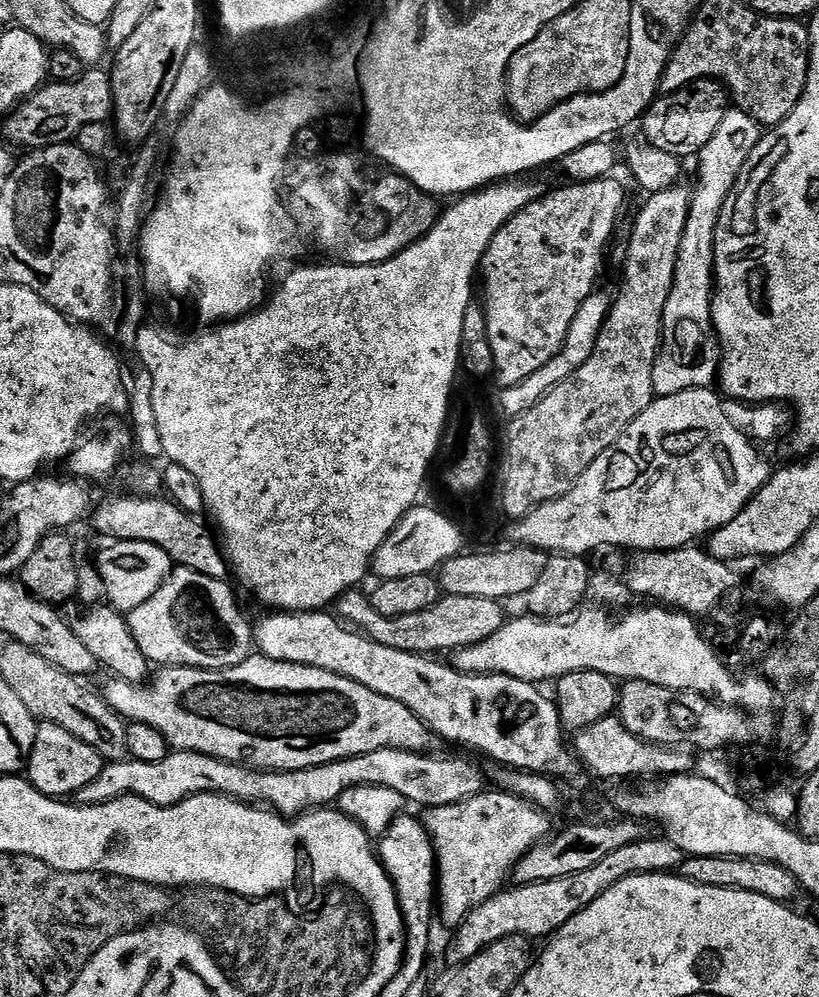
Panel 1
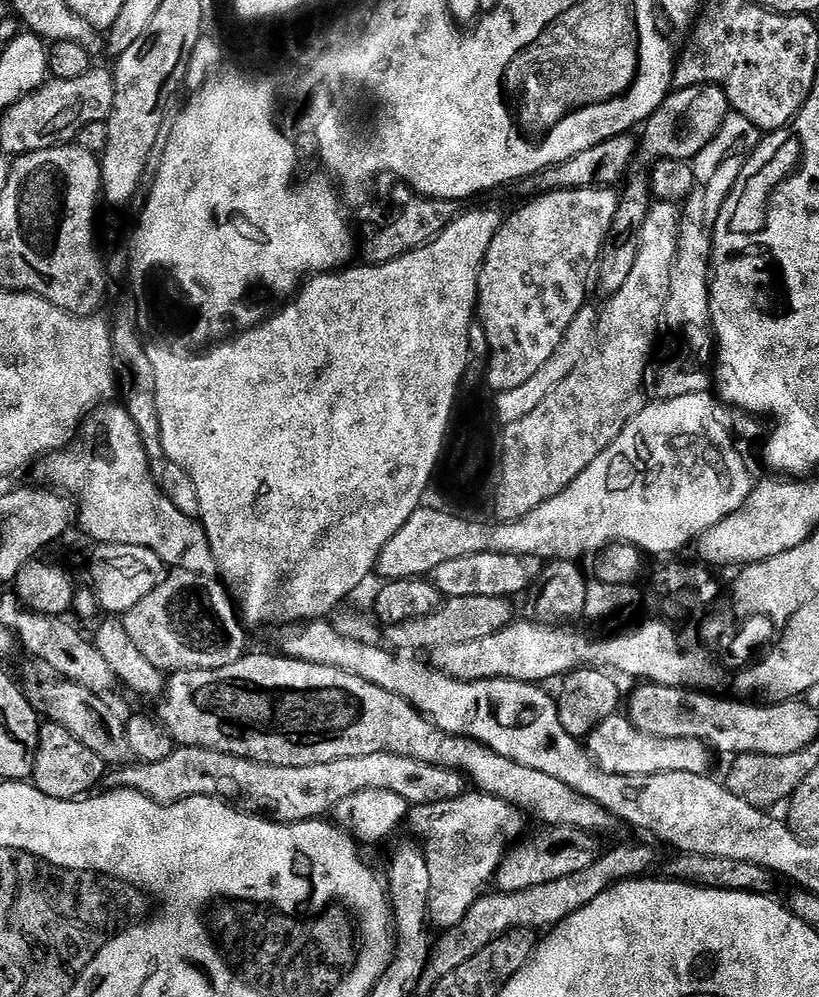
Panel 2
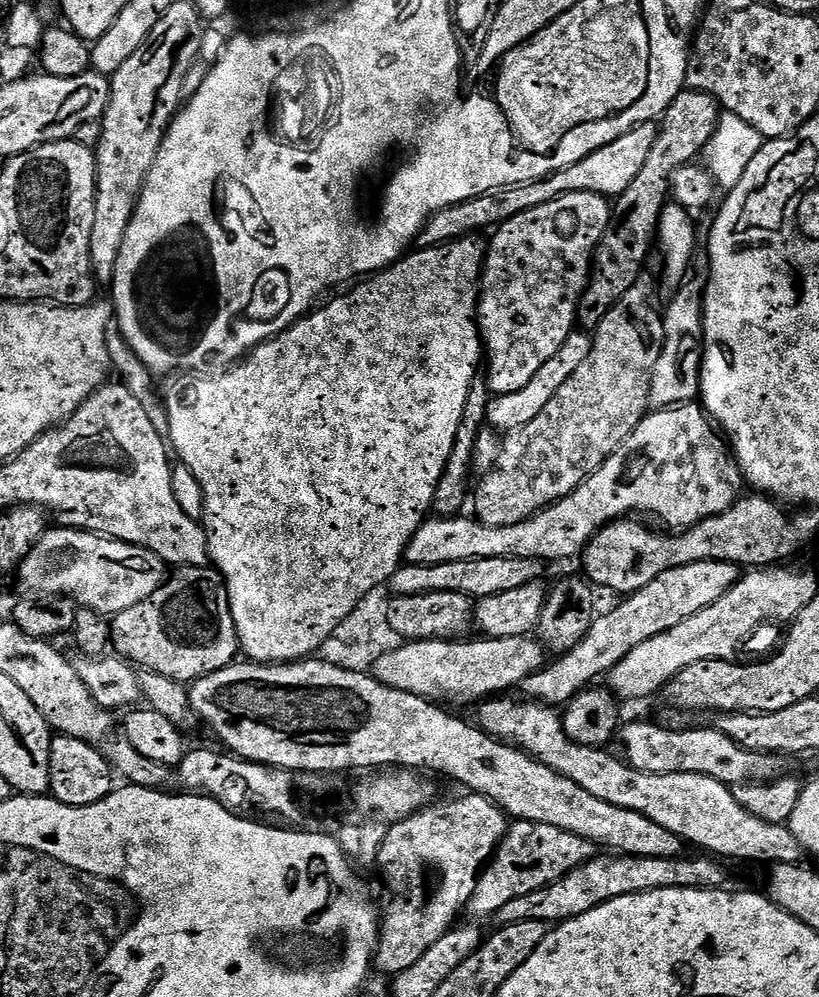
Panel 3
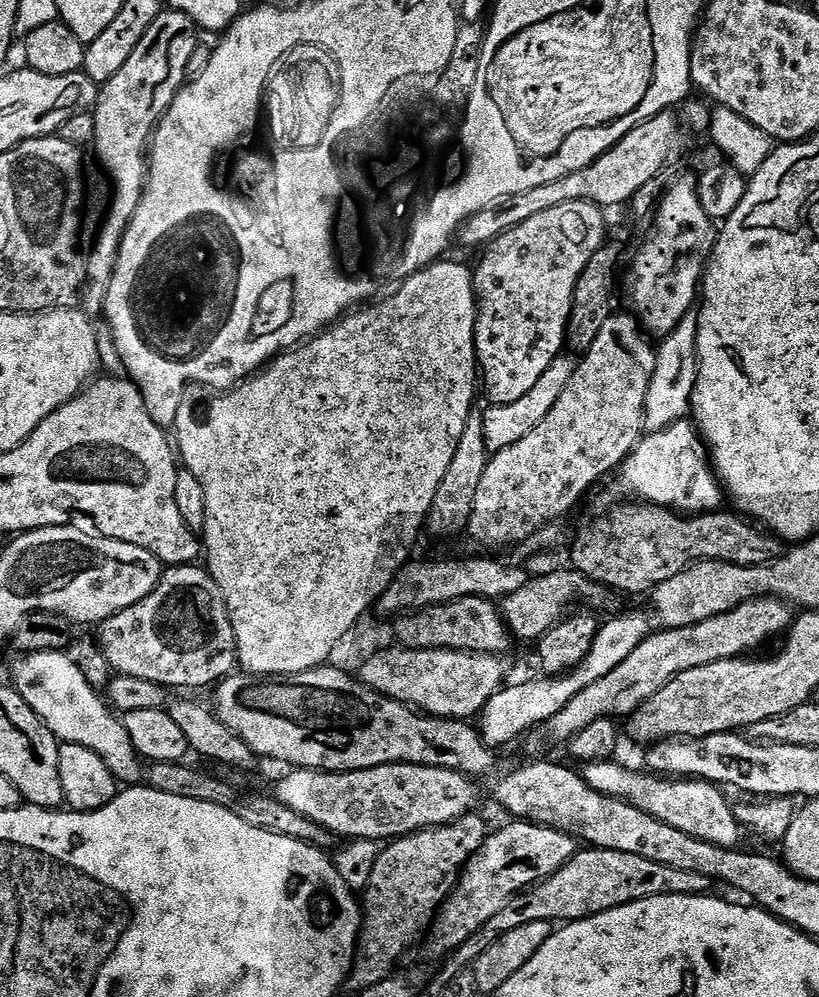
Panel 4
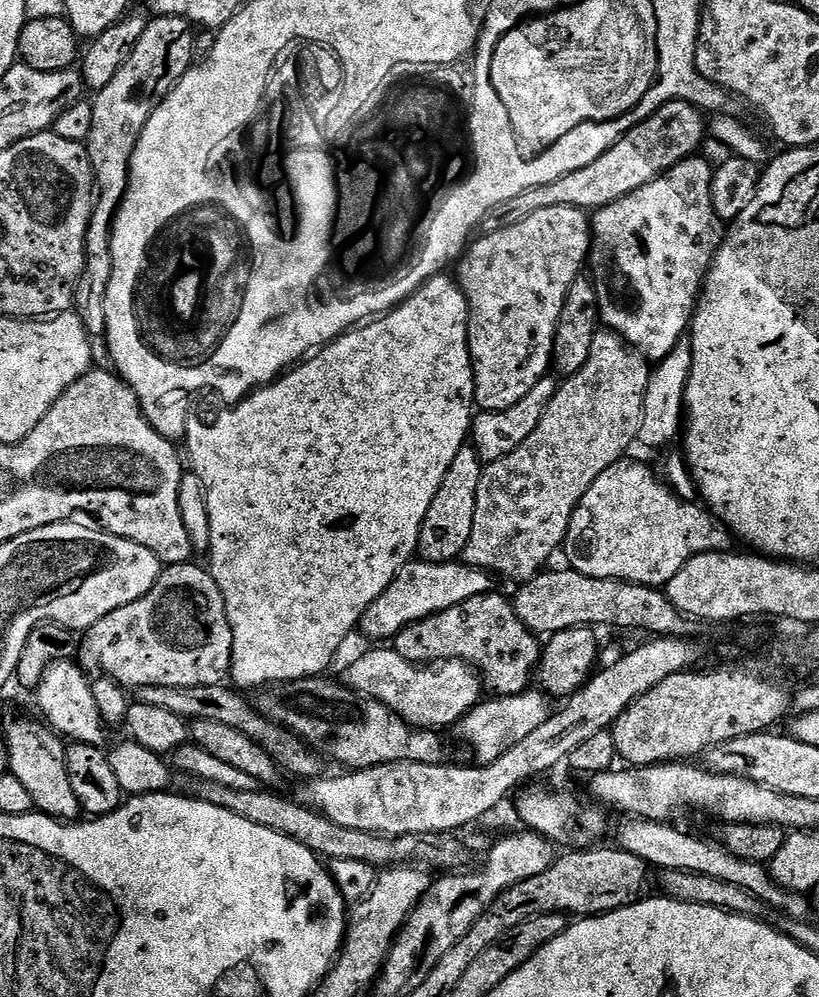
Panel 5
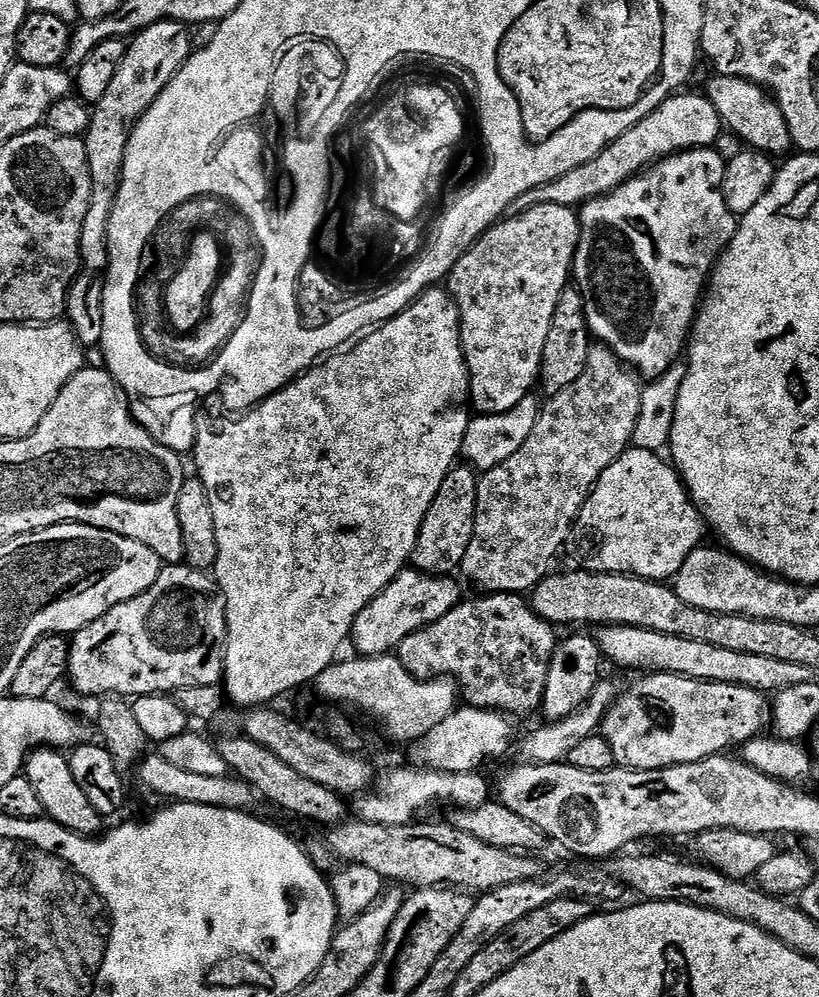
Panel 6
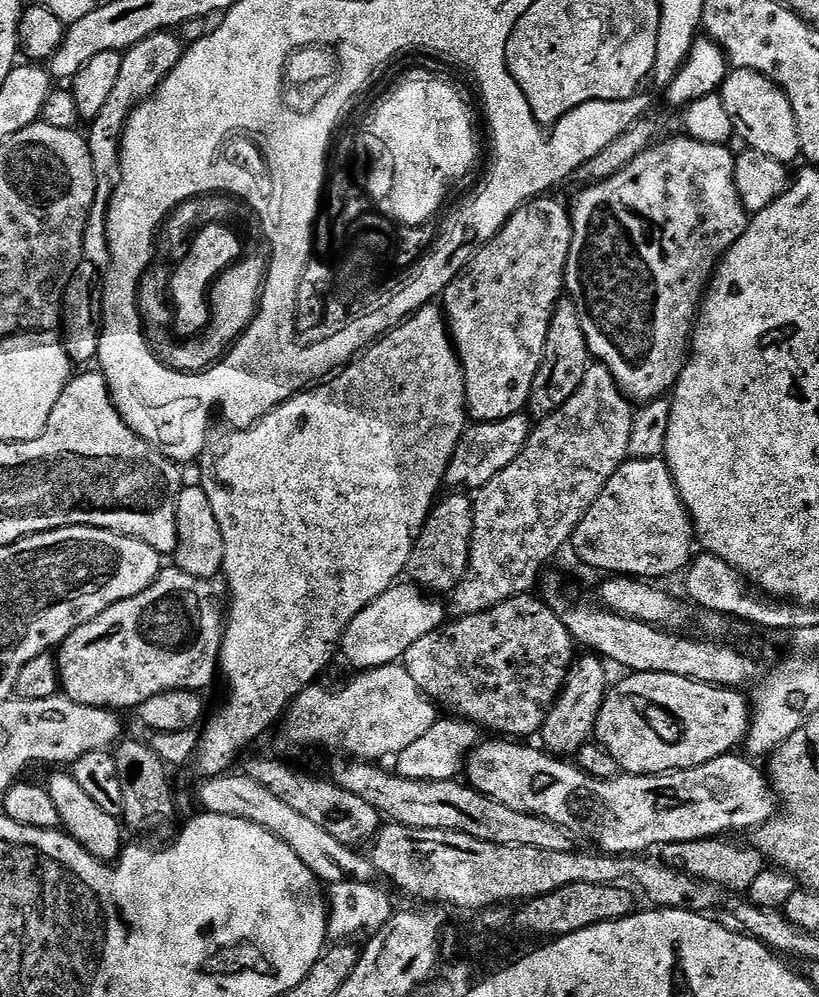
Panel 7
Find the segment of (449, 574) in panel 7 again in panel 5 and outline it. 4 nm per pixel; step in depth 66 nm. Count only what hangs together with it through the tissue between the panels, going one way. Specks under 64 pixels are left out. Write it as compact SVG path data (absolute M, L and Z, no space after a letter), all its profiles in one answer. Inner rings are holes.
M465 446L454 454L454 462L450 462L450 470L446 470L446 478L442 478L442 486L438 486L430 510L426 510L420 531L419 559L445 564L463 557L466 542L470 542L470 530L474 530L474 502L478 502L478 482L484 470L485 465L475 447Z

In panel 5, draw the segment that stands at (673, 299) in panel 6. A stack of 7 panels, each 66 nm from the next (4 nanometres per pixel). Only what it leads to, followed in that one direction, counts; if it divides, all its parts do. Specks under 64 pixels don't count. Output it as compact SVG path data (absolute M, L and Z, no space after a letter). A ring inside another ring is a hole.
M700 154L690 155L675 164L669 172L664 172L622 199L615 200L610 206L595 209L590 216L590 268L592 264L591 275L602 289L600 320L605 329L617 332L627 344L652 362L663 360L685 339L712 259L726 235L725 221L716 213L712 197L713 173L714 164L703 160Z

